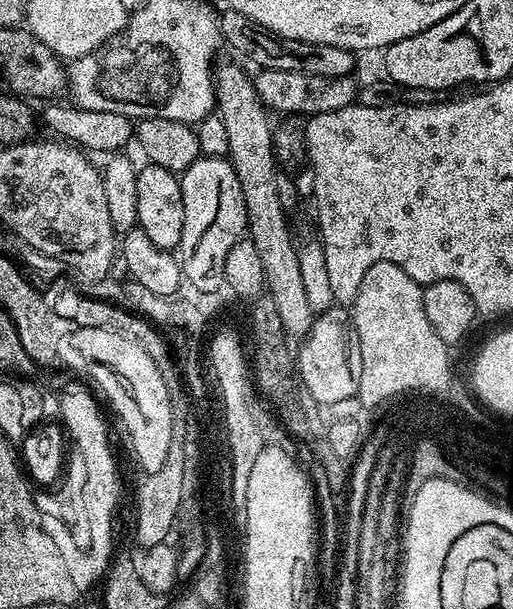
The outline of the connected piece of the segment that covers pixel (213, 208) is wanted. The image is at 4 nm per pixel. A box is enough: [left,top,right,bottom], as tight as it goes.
[178,157,248,293]

